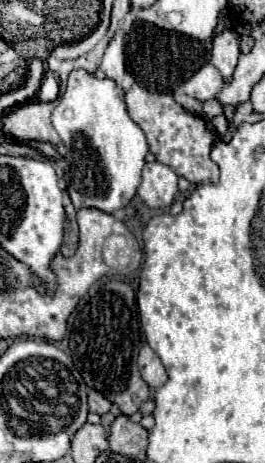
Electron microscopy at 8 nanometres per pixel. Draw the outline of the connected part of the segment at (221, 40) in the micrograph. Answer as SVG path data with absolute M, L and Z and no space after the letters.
M225 29L213 39L213 51L211 51L211 63L221 71L223 79L229 81L235 67L237 59L241 55L241 35L235 33L233 29Z

